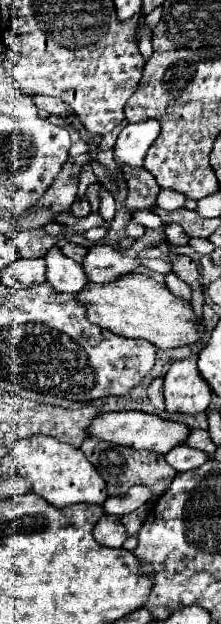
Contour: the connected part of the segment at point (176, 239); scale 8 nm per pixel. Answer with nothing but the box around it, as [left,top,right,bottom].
[165,223,189,245]

